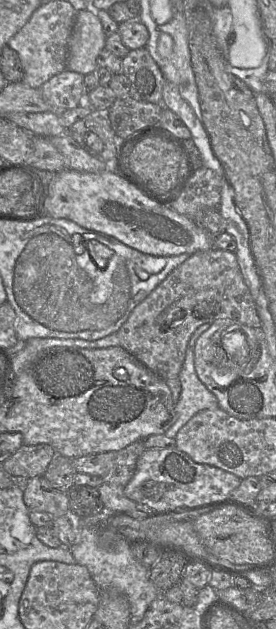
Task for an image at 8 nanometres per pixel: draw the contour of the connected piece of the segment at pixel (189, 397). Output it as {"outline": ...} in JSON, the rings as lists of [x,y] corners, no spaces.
{"outline":[[[187,346],[183,366],[179,374],[181,393],[175,406],[176,419],[165,433],[169,438],[175,438],[178,431],[200,411],[219,408],[216,396],[197,376],[194,347]]]}

